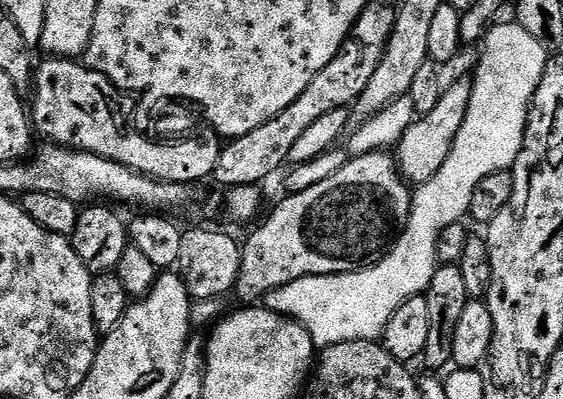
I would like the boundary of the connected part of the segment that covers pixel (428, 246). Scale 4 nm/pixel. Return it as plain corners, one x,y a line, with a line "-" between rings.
501,21
490,27
481,49
477,72
471,75
473,92
463,129
459,129
455,145
451,145
451,153
447,153
447,161
443,161
443,169
413,191
409,220
389,252
378,263
361,271
303,277
264,296
264,306
269,310
296,319
304,327
313,338
314,348
324,349
343,341
380,340
395,309
399,309
403,301
428,291
431,277
439,266
437,246
441,234
447,225
460,223
468,216
471,197
475,197
479,181
491,177
491,173
510,170
519,157
529,106
545,72
547,53
516,21

